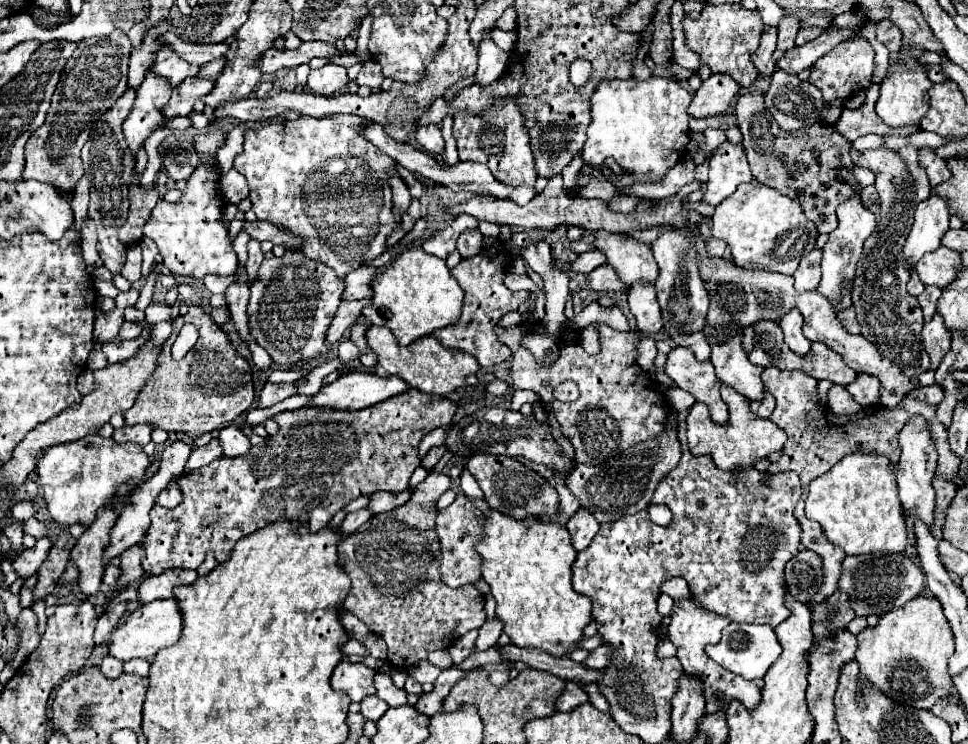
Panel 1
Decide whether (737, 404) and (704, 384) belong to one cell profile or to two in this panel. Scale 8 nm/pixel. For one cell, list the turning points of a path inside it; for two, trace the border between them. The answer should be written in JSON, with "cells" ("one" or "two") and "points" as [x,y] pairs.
{"cells":"two","points":[[696,402],[705,403],[708,406],[710,417],[714,420],[714,423],[725,425],[728,422],[729,413],[728,407],[721,396],[721,384]]}

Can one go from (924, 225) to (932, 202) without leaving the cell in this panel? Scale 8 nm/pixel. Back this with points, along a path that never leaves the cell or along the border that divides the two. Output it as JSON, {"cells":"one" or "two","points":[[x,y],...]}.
{"cells":"one","points":[[931,214]]}

